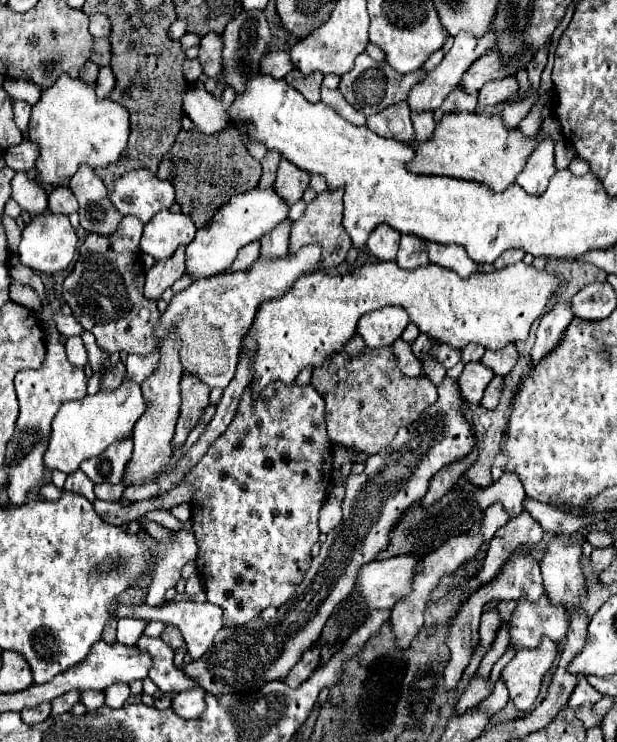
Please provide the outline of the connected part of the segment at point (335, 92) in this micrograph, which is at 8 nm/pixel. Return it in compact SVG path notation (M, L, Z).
M323 87L323 89L321 89L321 101L327 103L329 107L333 107L343 119L347 119L347 121L353 123L353 125L365 125L365 121L367 121L367 117L365 117L363 113L355 111L355 109L345 101L345 97L341 95L339 89L327 89L327 87Z

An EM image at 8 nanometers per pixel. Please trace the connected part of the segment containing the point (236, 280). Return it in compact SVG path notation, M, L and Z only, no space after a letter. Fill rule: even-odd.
M307 245L301 247L295 255L287 255L283 259L273 259L267 261L259 257L249 269L245 271L229 271L223 275L199 279L191 283L185 291L177 293L167 309L161 313L159 327L155 329L155 351L153 355L129 355L125 365L127 365L127 379L141 385L159 365L159 347L161 341L167 335L177 335L181 341L179 355L181 355L181 365L187 373L195 375L199 381L205 385L225 389L229 381L235 375L235 367L239 361L239 351L241 351L241 341L247 335L257 307L267 301L267 299L277 299L285 291L291 289L295 279L299 279L305 273L317 271L319 267L319 257L321 249L317 245Z

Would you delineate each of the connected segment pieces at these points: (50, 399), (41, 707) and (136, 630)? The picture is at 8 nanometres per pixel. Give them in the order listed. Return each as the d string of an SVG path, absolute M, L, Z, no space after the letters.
M12 254L9 257L10 275L12 278L21 281L25 285L32 287L41 298L43 303L43 311L41 311L41 319L49 331L47 337L47 357L41 369L35 371L19 371L15 377L15 389L17 389L17 397L19 397L19 405L21 405L21 413L17 419L17 431L11 439L11 443L7 445L7 459L5 459L5 467L9 473L9 483L7 483L7 495L11 505L23 505L27 501L27 493L31 487L39 485L43 479L43 453L47 449L49 443L49 435L51 435L51 421L55 417L55 413L59 411L59 407L65 401L75 401L87 395L87 381L85 381L85 373L83 369L71 365L67 361L65 355L65 347L61 343L61 335L55 327L55 311L49 307L49 301L45 299L45 287L41 277L32 269L24 266L17 255Z
M39 703L37 707L23 709L23 711L21 711L21 719L23 719L27 725L41 723L41 721L45 721L45 719L49 717L49 709L51 709L49 703Z
M123 617L117 623L117 639L127 645L137 645L137 639L143 635L145 627L147 627L147 623L143 623L143 619Z

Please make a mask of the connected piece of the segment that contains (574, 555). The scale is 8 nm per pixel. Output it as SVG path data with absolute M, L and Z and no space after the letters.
M557 535L549 543L549 549L541 561L541 571L545 579L545 593L551 603L577 607L587 595L587 583L581 569L583 537L567 545L569 539L569 535Z

